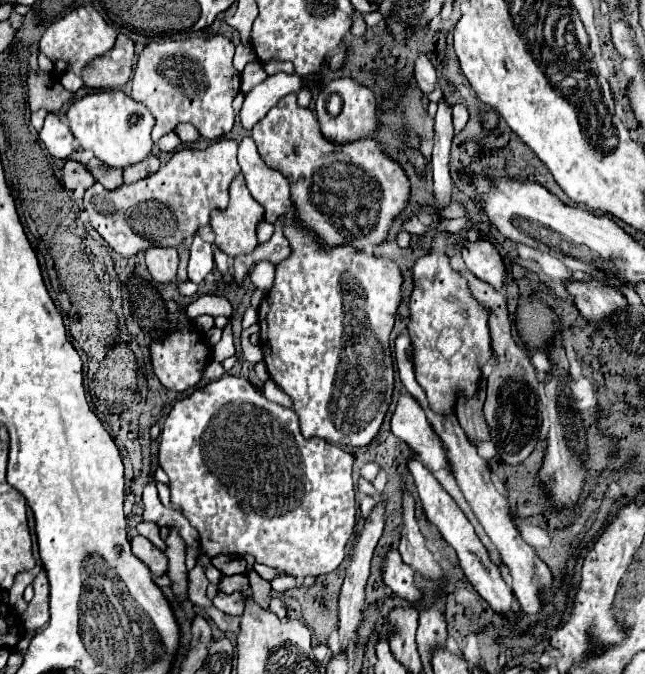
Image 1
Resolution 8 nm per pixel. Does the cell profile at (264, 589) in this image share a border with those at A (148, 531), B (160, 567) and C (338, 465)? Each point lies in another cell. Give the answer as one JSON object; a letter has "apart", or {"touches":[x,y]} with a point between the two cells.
{"A":"apart","B":"apart","C":{"touches":[251,556]}}

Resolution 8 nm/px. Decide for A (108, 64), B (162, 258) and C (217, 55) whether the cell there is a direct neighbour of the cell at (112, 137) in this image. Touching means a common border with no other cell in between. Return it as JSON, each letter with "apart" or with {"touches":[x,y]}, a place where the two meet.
{"A":{"touches":[109,88]},"B":"apart","C":{"touches":[150,115]}}

